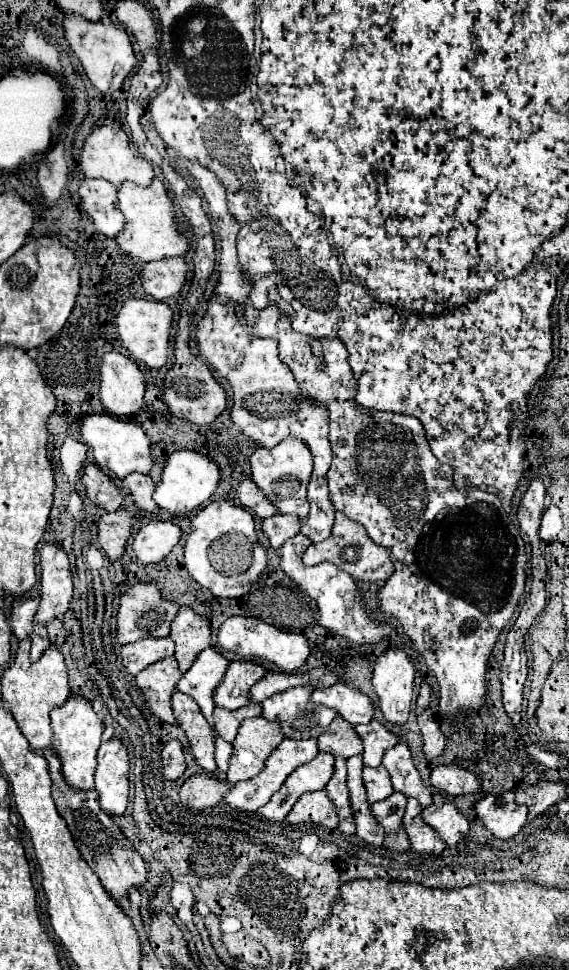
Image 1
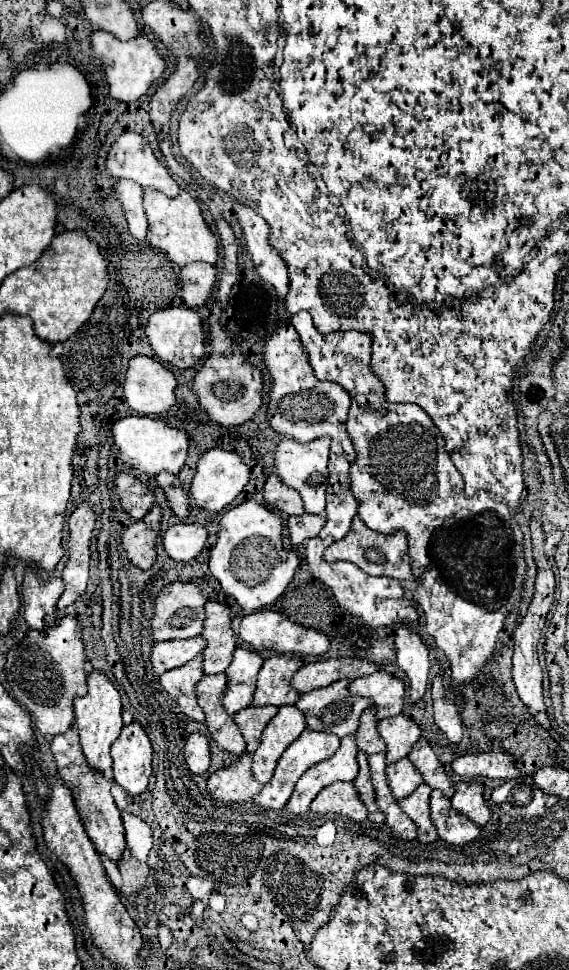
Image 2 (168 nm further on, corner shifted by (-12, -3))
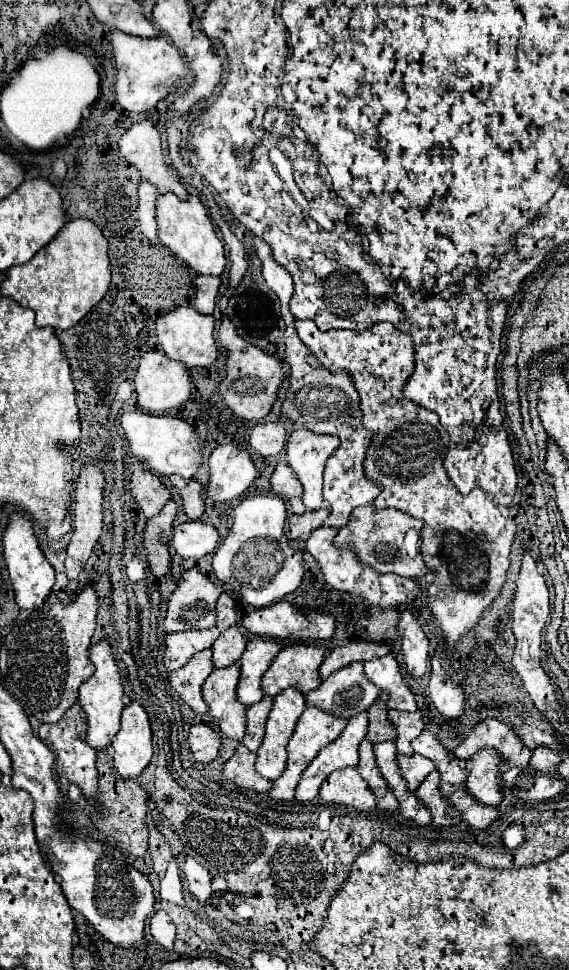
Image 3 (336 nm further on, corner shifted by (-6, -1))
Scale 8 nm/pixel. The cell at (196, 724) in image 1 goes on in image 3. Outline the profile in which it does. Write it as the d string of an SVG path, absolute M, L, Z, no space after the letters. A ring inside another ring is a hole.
M240 662L228 668L214 670L202 686L204 700L210 708L210 714L218 722L218 730L226 738L242 740L246 732L246 704L238 702L236 686L240 678Z

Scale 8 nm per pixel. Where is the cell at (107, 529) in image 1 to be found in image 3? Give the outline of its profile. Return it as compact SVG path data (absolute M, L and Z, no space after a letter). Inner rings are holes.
M170 500L164 510L150 518L144 530L146 538L146 554L148 564L154 576L161 577L170 570L170 538L172 538L172 522L178 514L178 504Z

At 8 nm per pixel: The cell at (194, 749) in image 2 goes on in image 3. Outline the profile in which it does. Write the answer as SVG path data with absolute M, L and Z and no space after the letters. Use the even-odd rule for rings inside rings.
M206 724L192 726L188 734L188 744L194 752L194 758L198 762L212 762L218 756L218 750L222 746L220 738L222 738L220 732L216 732L212 726Z

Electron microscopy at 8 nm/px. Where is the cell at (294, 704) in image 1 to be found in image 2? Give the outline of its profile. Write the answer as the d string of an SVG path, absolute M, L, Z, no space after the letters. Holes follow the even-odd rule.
M338 680L336 684L330 684L330 686L324 686L324 688L306 692L306 694L300 694L300 698L298 698L298 702L294 706L304 712L308 730L336 734L338 738L344 738L344 736L356 732L360 714L370 706L370 700L360 698L360 696L352 696L348 692L348 684L350 684L350 680Z

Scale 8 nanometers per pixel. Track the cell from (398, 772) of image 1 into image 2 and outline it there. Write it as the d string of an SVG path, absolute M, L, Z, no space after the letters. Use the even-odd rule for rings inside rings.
M420 738L414 744L412 752L408 754L408 760L416 766L416 770L420 772L420 776L424 780L424 784L428 784L434 790L442 790L444 796L448 796L448 798L452 796L454 782L450 780L450 776L446 774L444 766L438 762L436 754L432 752L430 744L424 738Z

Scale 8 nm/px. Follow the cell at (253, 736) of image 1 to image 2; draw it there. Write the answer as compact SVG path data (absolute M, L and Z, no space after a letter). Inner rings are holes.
M280 706L278 714L262 732L260 748L252 754L252 774L260 784L266 784L276 768L282 752L304 732L304 714L296 706Z

